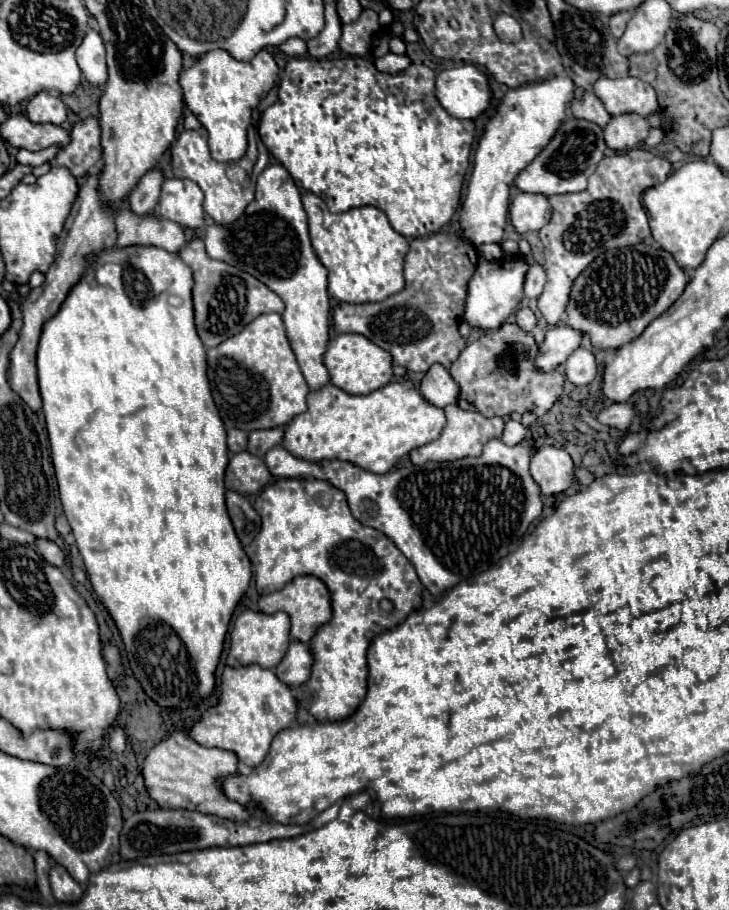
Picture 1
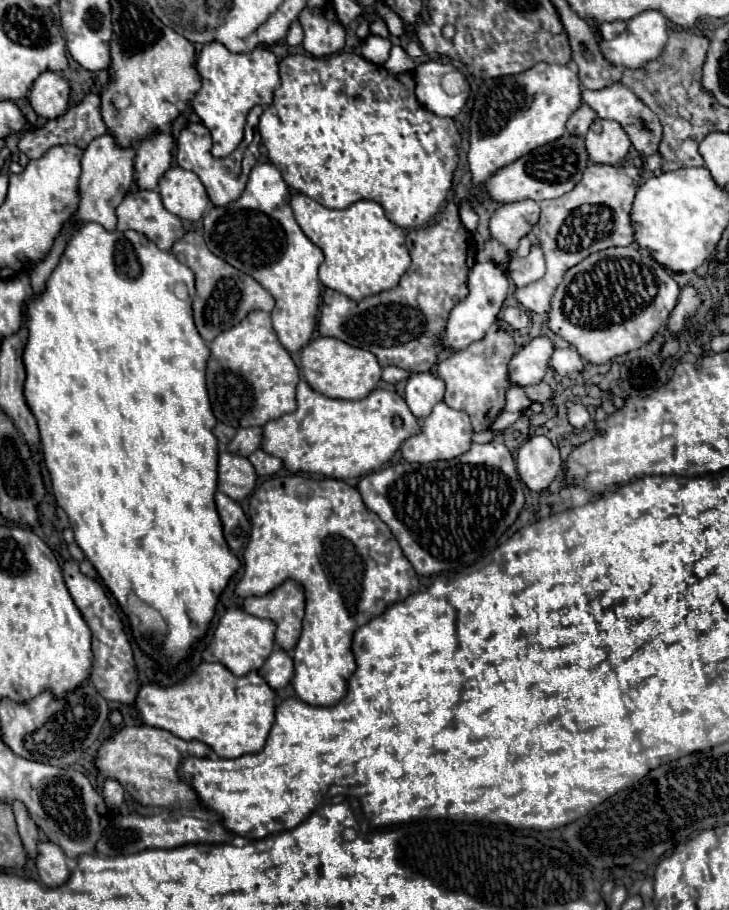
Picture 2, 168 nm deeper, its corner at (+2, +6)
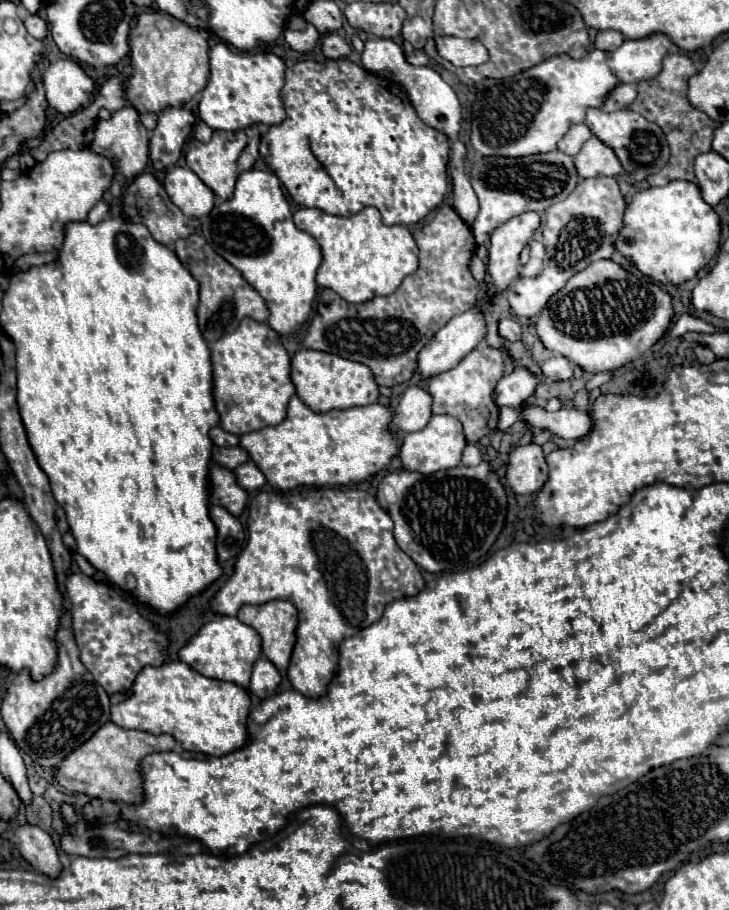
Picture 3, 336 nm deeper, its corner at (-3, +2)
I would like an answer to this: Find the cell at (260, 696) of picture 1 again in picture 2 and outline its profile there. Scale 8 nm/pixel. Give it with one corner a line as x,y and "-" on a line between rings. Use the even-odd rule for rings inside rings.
202,662
192,670
184,680
172,686
158,686
158,684
144,684
138,690
138,696
132,704
138,720
146,726
168,730
182,740
200,740
212,748
212,752
220,758
234,758
242,754
254,754
264,748
266,736
274,722
274,690
258,676
258,672
250,672
246,676
234,676
222,664

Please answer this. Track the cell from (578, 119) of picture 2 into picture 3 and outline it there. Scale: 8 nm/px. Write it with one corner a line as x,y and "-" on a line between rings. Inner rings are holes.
573,124
569,128
569,132
563,136
563,140
557,144
557,148
561,152
567,152
569,156
577,156
581,146
591,138
591,130
587,128
587,124

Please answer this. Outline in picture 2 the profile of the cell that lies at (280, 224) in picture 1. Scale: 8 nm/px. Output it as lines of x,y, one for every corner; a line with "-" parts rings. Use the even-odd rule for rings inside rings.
270,162
254,166
242,196
234,204
214,206
202,222
210,252
222,256
222,260
240,272
254,276
274,296
276,306
270,316
282,346
290,352
302,350
316,328
320,298
318,268
324,262
324,254
296,224
290,208
290,192
278,168

